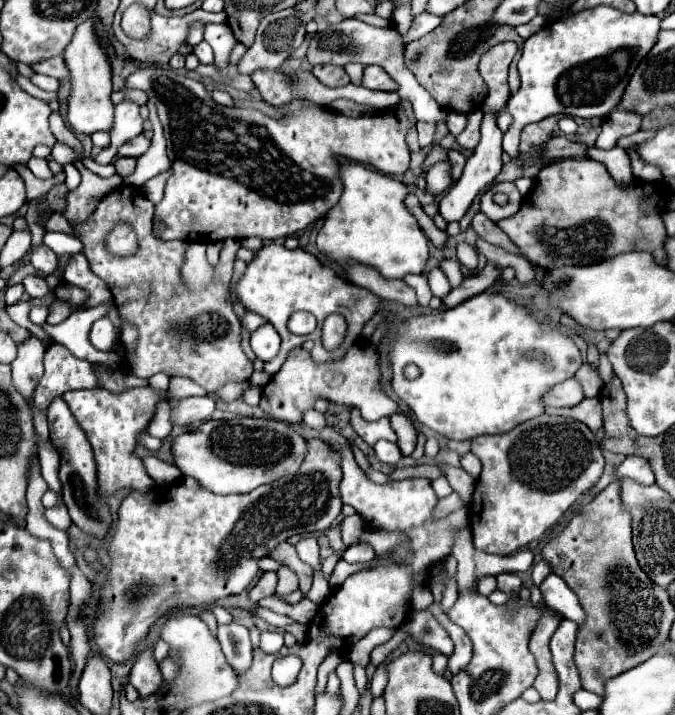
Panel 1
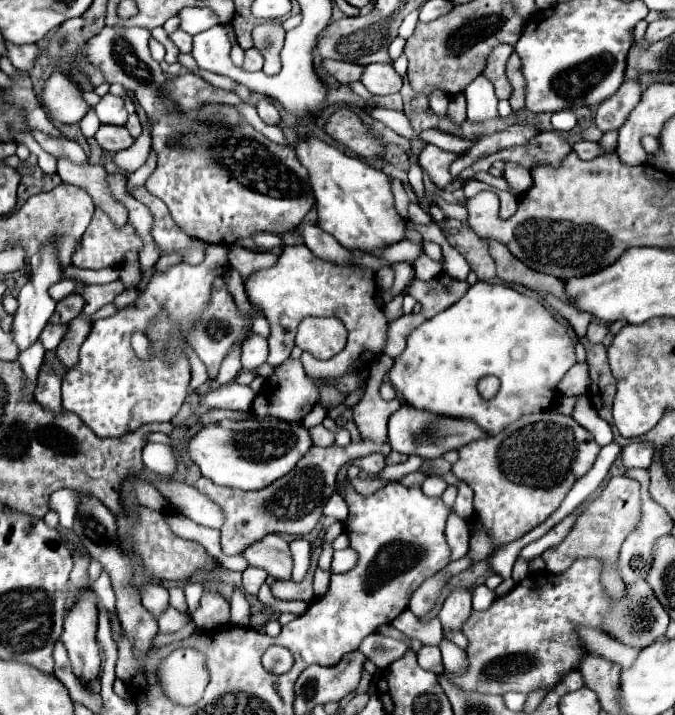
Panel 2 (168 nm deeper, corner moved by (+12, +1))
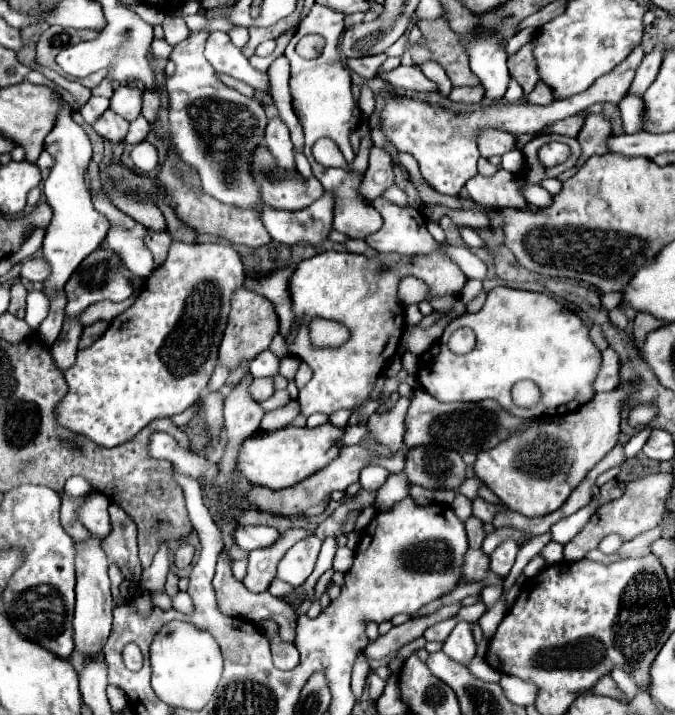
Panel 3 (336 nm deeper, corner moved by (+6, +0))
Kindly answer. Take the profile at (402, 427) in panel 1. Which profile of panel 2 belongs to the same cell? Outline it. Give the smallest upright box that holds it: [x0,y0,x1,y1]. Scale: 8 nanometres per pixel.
[388,403,488,459]

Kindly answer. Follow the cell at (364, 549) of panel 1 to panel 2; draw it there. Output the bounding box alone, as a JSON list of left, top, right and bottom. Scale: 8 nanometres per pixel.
[332,549,358,573]

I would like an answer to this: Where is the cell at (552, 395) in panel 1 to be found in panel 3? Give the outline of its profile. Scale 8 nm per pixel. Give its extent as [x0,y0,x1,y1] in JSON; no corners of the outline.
[592,348,618,392]

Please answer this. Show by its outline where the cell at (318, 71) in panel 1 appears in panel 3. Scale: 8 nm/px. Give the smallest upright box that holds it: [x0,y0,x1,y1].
[346,54,386,78]

